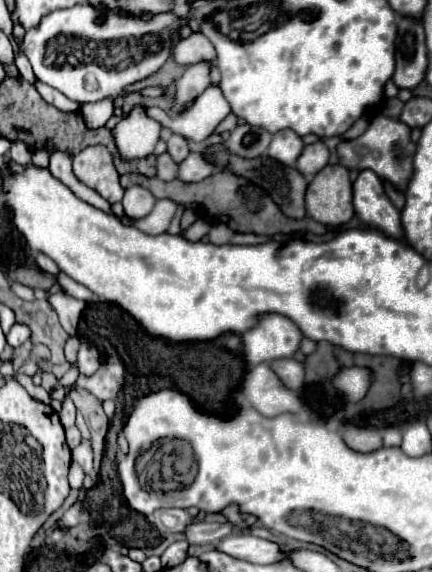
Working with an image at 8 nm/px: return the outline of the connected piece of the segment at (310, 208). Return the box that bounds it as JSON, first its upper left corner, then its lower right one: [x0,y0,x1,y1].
[307,164,353,226]

